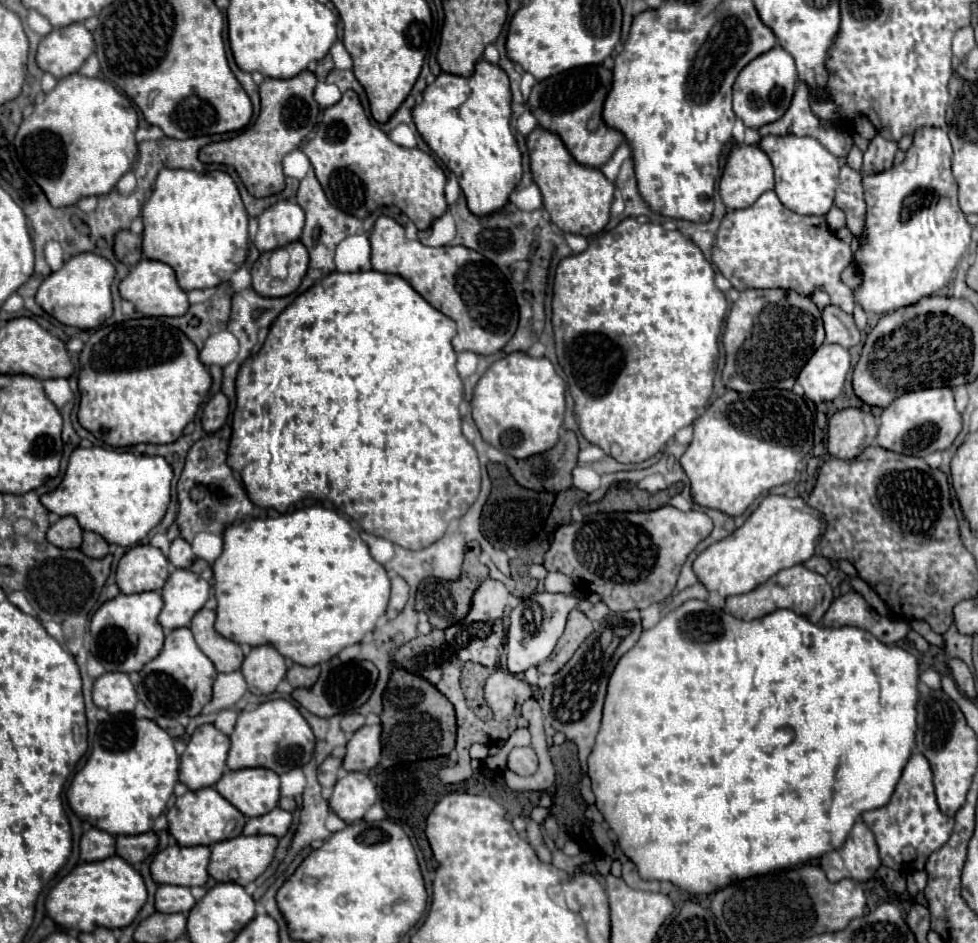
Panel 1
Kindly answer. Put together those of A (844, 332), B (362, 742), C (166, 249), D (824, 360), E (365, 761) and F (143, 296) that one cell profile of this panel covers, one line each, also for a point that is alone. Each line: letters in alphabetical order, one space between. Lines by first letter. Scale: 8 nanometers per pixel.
A
B E
C
D
F

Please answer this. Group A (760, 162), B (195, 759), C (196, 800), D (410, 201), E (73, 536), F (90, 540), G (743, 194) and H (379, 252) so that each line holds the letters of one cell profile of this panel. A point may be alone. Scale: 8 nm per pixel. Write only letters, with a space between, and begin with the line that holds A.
A G
B
C
D
E
F
H

